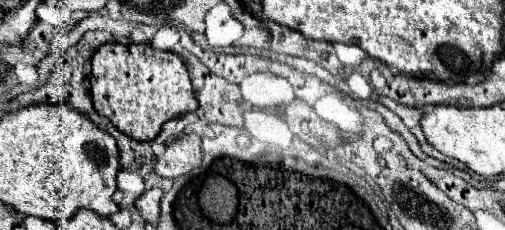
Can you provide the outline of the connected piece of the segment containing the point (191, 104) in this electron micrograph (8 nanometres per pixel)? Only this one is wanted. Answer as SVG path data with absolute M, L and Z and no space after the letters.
M102 44L92 56L90 90L96 112L134 140L154 140L164 122L198 108L182 58L150 44Z

